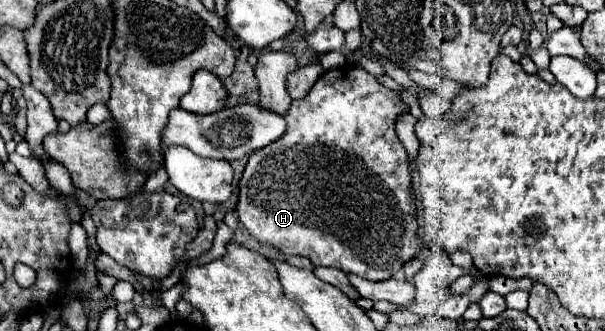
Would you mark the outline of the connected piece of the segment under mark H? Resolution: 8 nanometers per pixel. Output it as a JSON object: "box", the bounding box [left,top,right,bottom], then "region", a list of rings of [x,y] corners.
{"box":[238,65,422,281],"region":[[[342,65],[338,69],[330,69],[326,71],[316,85],[310,89],[310,93],[304,99],[296,99],[292,103],[292,107],[288,109],[288,131],[284,133],[284,139],[278,139],[276,143],[256,151],[250,155],[242,179],[238,183],[240,189],[240,199],[238,199],[238,219],[240,223],[250,231],[252,237],[256,237],[262,243],[268,243],[284,253],[290,255],[304,255],[308,257],[314,265],[324,265],[324,267],[336,267],[342,269],[346,273],[356,273],[364,279],[370,281],[386,281],[390,277],[394,277],[402,265],[406,261],[410,261],[412,257],[416,257],[422,249],[422,241],[418,239],[416,231],[418,231],[418,223],[416,223],[416,205],[414,205],[414,193],[410,187],[410,169],[408,169],[408,155],[406,149],[402,149],[396,131],[394,131],[394,123],[396,117],[400,113],[404,113],[408,107],[404,105],[404,101],[400,99],[398,91],[386,89],[382,87],[370,73],[366,73],[362,67],[354,67],[354,65]]]}

